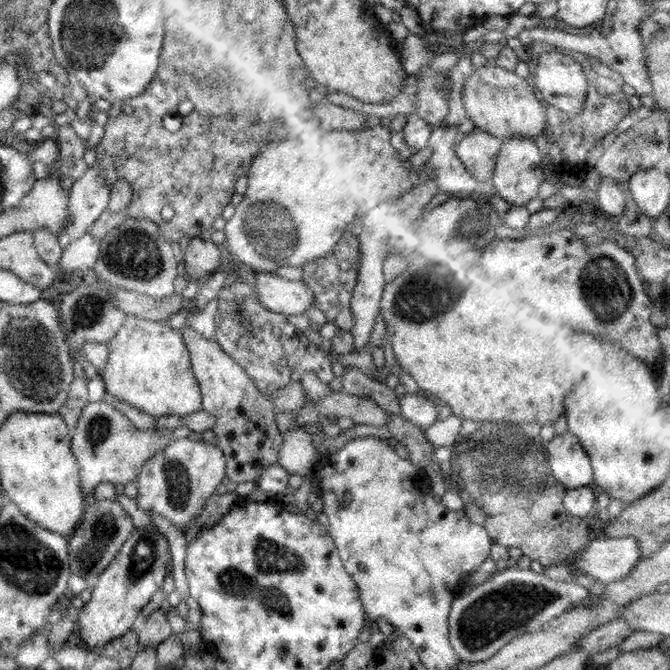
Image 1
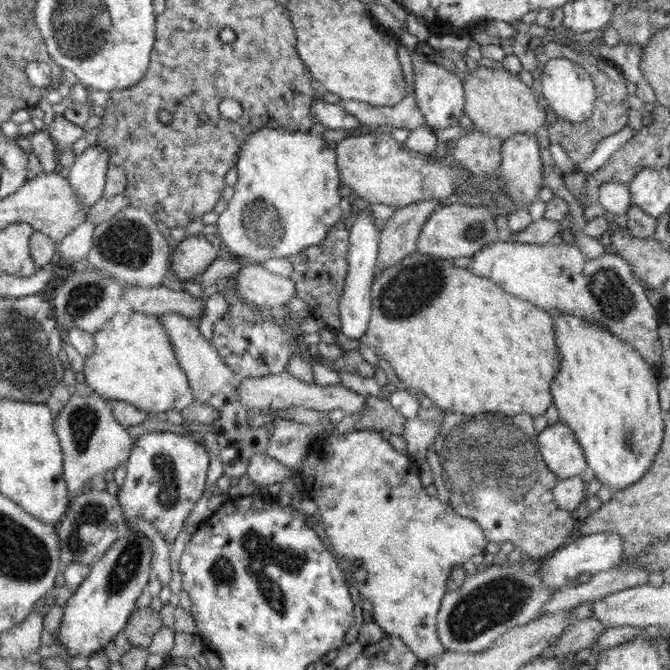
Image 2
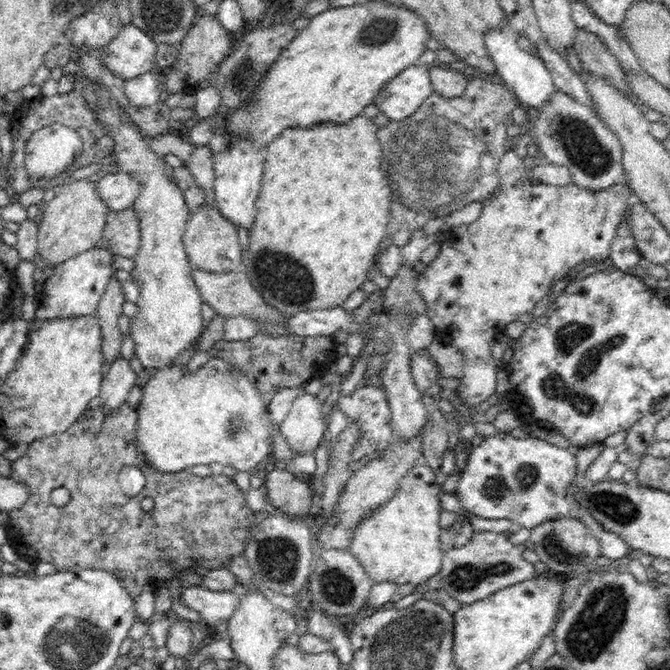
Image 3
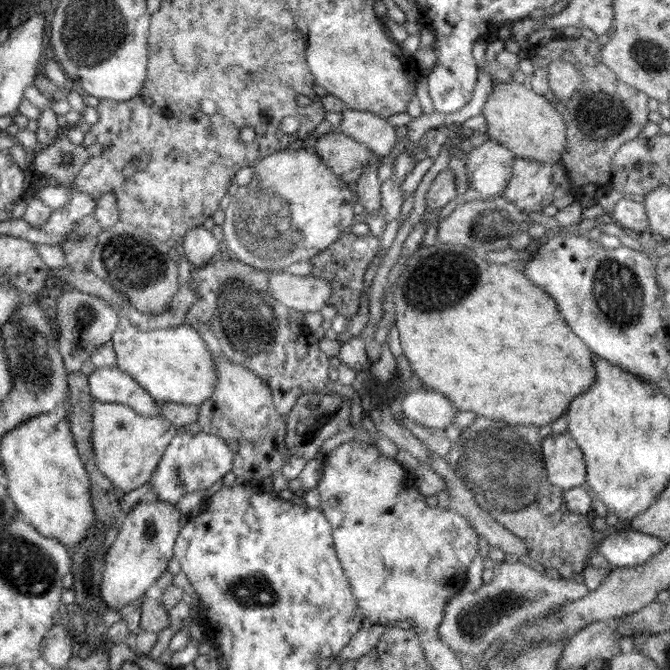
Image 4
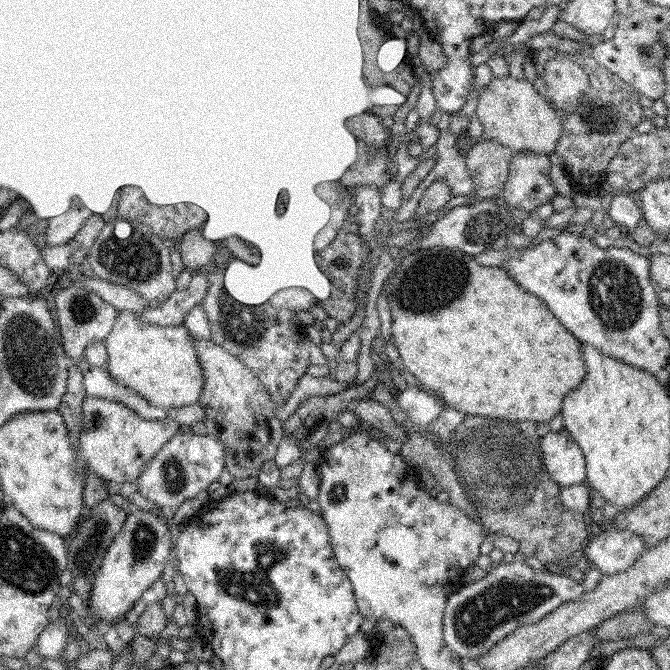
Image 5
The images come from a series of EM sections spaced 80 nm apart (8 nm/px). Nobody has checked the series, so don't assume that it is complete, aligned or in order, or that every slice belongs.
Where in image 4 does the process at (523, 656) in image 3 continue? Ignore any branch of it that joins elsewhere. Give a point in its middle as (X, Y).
(44, 475)

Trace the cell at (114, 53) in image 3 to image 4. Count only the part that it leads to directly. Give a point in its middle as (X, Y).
(665, 209)

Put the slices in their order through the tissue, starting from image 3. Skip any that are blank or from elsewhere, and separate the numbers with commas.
3, 2, 1, 5, 4

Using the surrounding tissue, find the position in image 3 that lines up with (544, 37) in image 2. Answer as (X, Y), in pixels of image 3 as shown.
(4, 184)

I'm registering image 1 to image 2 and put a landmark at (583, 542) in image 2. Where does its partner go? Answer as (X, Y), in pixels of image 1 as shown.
(590, 548)

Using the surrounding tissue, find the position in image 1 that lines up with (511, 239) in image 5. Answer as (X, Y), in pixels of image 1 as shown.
(504, 233)

